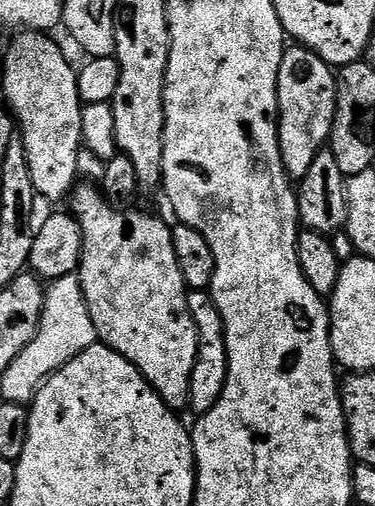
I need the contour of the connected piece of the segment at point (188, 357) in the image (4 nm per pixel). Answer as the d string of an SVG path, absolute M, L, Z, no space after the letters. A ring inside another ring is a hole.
M75 186L72 192L72 214L82 230L82 261L78 264L76 274L82 283L88 313L98 339L120 353L120 357L132 361L142 378L152 385L154 392L174 412L185 412L190 405L192 369L196 365L198 352L198 330L188 309L188 288L184 273L180 273L180 265L176 261L171 224L166 224L146 211L123 210L121 206L112 205L97 186L82 186Z

